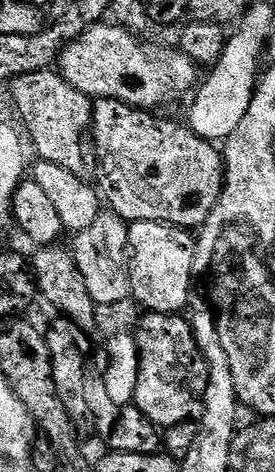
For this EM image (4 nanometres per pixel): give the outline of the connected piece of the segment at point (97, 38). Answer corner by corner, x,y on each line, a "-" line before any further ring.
109,22
93,24
88,31
80,33
77,38
71,40
60,53
61,64
61,76
84,95
99,100
112,98
143,110
158,110
161,104
184,95
186,91
189,93
200,80
199,65
194,64
192,58
185,56
177,47
161,48
158,44
145,44
144,41
137,40
128,29
117,28

